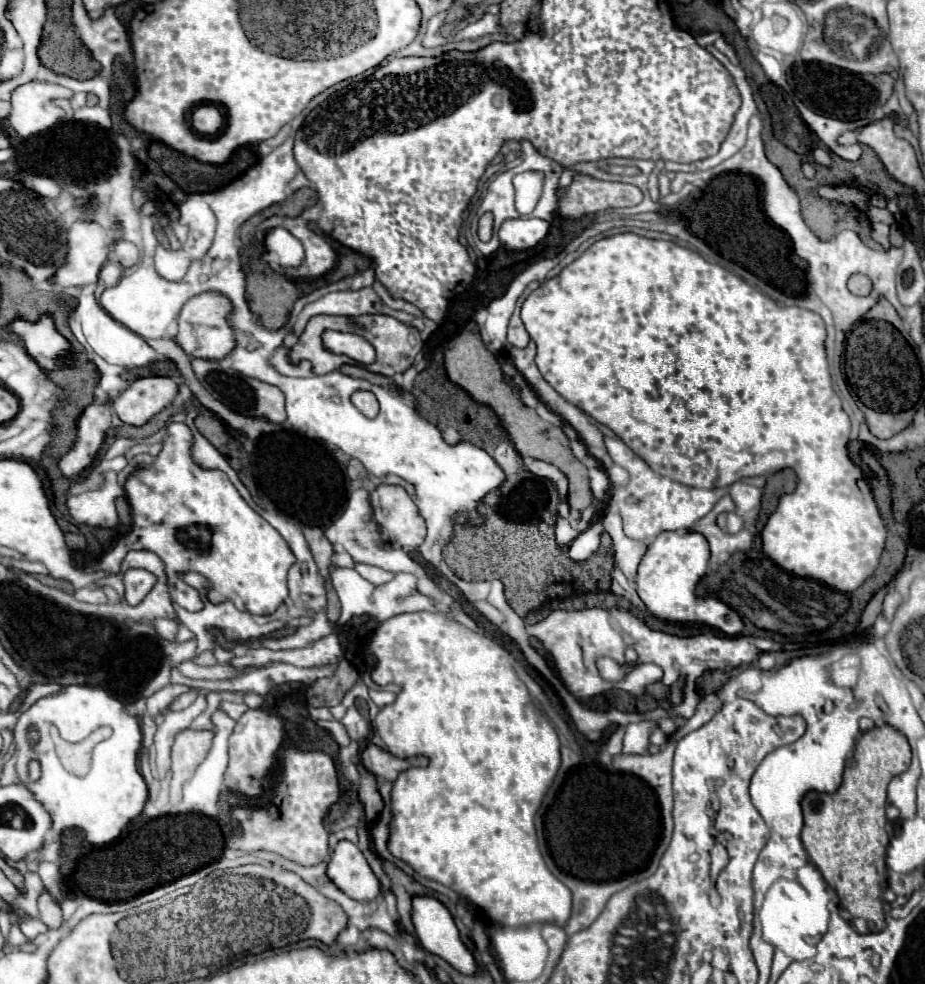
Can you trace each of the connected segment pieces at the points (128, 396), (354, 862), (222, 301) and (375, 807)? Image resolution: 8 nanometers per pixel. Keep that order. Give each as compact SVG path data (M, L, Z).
M139 378L113 400L115 414L127 426L143 426L167 408L177 394L173 378Z
M347 840L337 844L325 874L341 892L353 900L373 900L381 892L379 880L365 862L363 854Z
M207 292L191 298L181 314L179 314L179 332L175 336L175 342L185 350L189 358L201 358L201 360L221 360L233 350L233 330L227 324L229 316L229 300L217 292Z
M359 764L359 802L365 808L365 820L373 822L377 818L377 814L383 810L383 800L377 792L377 780L373 778L373 774L369 774L361 764Z

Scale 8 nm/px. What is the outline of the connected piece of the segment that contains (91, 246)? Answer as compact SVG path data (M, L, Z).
M75 222L67 232L65 264L49 278L49 284L69 288L97 282L97 274L107 260L109 234L97 222Z

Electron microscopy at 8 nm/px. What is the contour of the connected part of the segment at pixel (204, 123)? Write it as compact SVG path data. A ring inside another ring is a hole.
M199 106L191 116L191 124L199 134L216 134L223 123L224 117L215 106Z

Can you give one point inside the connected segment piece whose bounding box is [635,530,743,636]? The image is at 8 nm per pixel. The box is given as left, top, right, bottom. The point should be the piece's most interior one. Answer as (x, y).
(674, 563)

